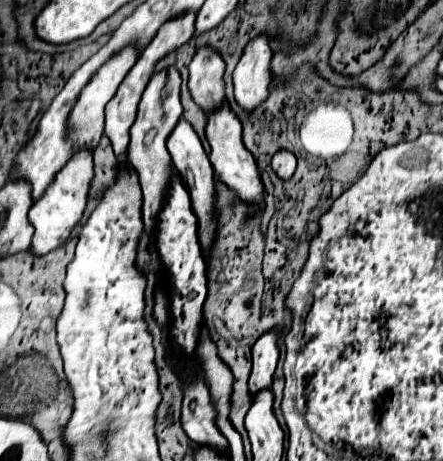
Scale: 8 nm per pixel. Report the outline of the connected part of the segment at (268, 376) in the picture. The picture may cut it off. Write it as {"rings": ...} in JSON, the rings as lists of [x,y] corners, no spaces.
{"rings":[[[272,328],[268,332],[264,332],[256,344],[252,346],[252,376],[250,376],[250,392],[256,394],[262,388],[270,388],[272,386],[272,376],[278,364],[278,356],[280,356],[280,346],[278,340],[282,336],[282,328]]]}

